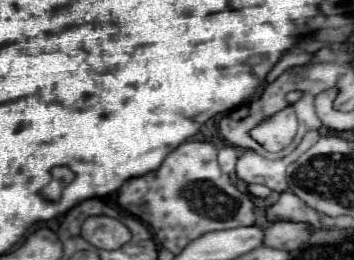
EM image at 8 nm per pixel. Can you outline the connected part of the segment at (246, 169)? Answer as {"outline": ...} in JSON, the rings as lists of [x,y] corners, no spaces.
{"outline":[[[304,139],[298,151],[294,151],[292,155],[280,161],[270,161],[266,157],[260,157],[254,151],[244,151],[236,163],[236,175],[246,183],[262,183],[272,191],[280,191],[280,193],[288,191],[286,165],[290,165],[290,161],[296,161],[306,151],[306,147],[310,147],[310,143]]]}

